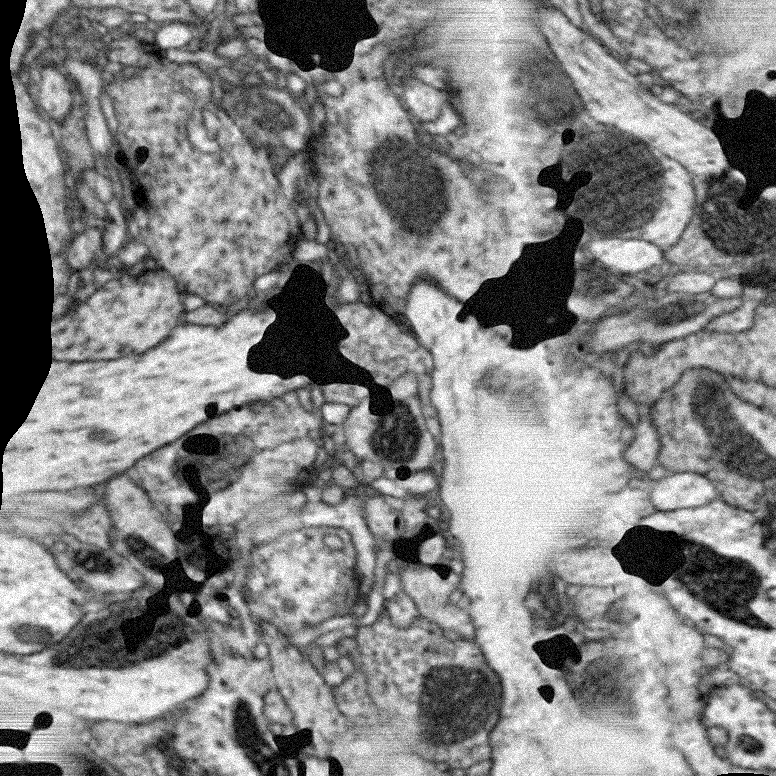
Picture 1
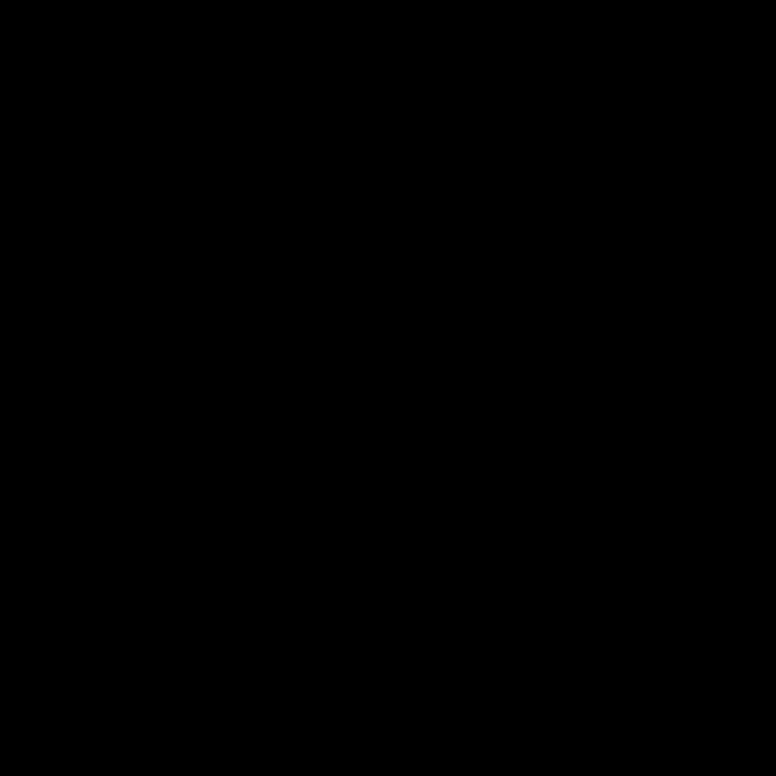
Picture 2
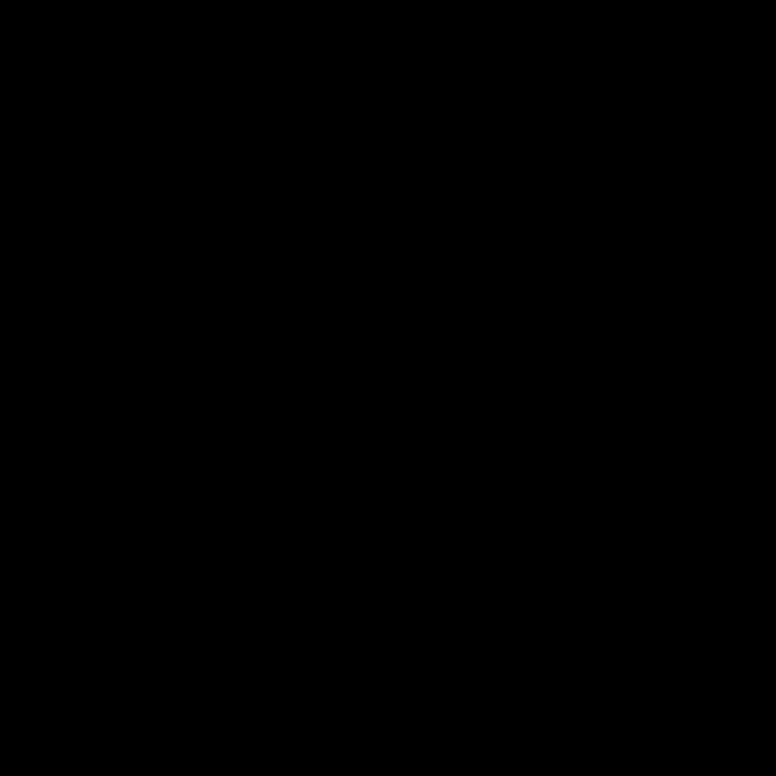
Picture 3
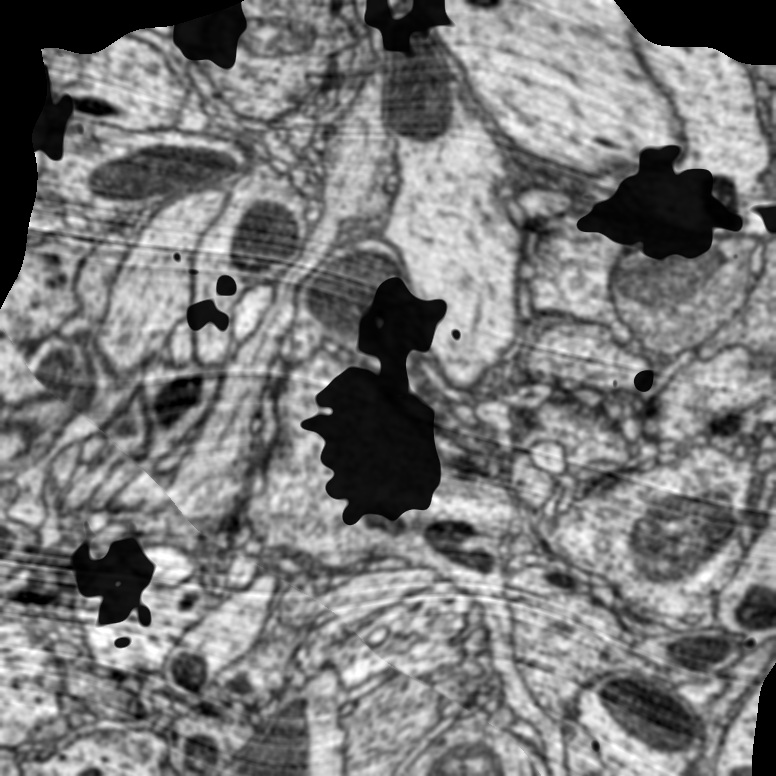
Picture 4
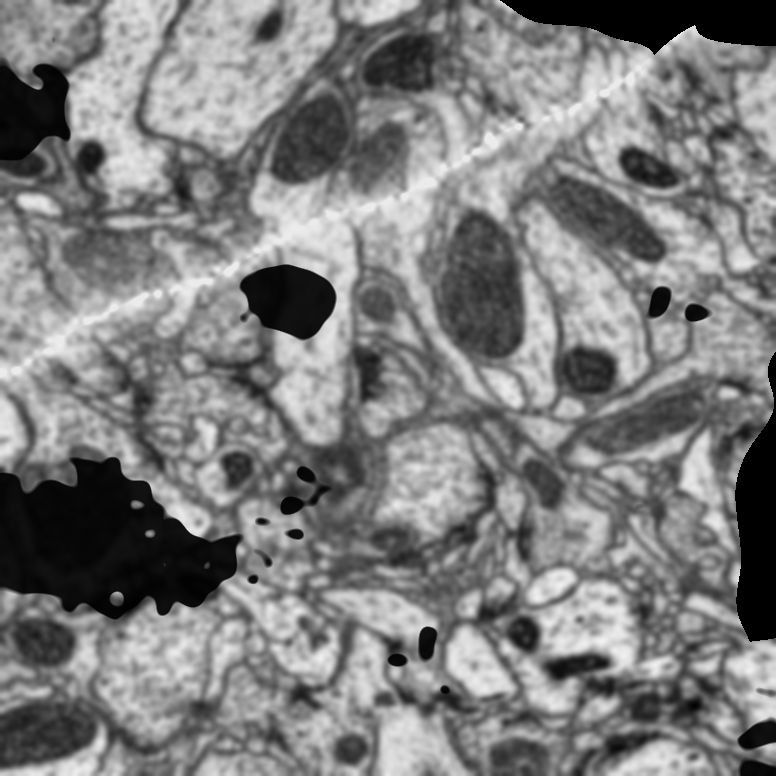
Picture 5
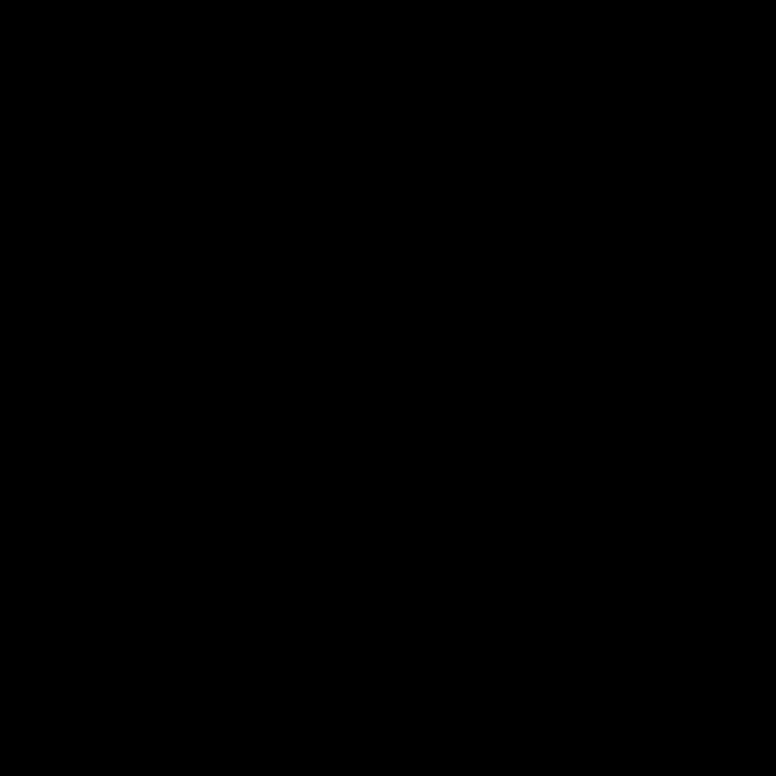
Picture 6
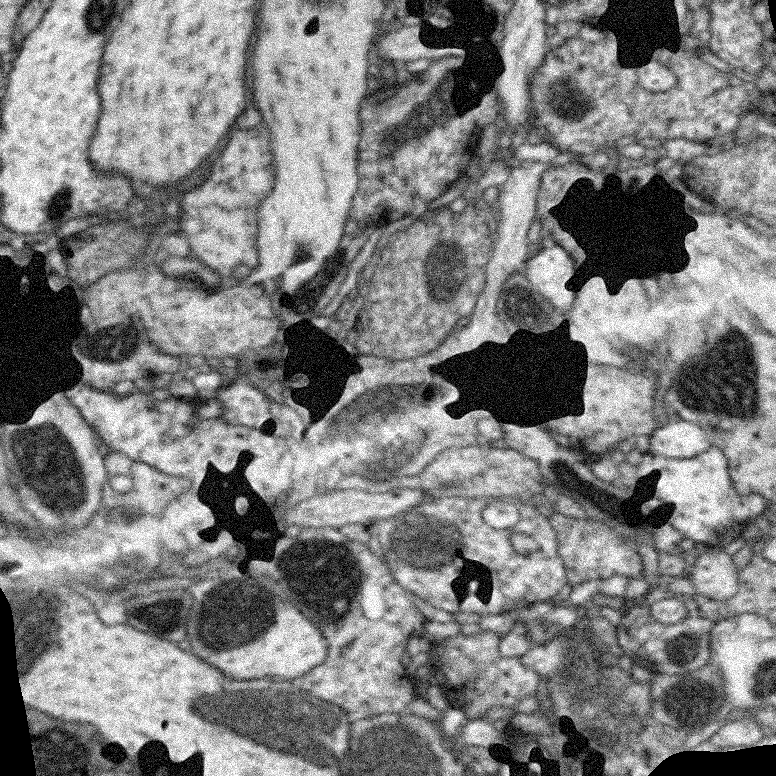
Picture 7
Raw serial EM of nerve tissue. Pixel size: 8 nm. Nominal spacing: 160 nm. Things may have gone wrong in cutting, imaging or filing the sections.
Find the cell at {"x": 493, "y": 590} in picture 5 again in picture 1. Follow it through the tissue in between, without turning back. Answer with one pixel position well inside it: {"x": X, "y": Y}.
{"x": 627, "y": 507}

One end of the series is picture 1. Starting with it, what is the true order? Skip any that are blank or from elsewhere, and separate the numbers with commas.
1, 5, 4, 7

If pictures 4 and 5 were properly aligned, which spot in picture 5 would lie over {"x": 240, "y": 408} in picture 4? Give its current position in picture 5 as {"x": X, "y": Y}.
{"x": 522, "y": 457}

